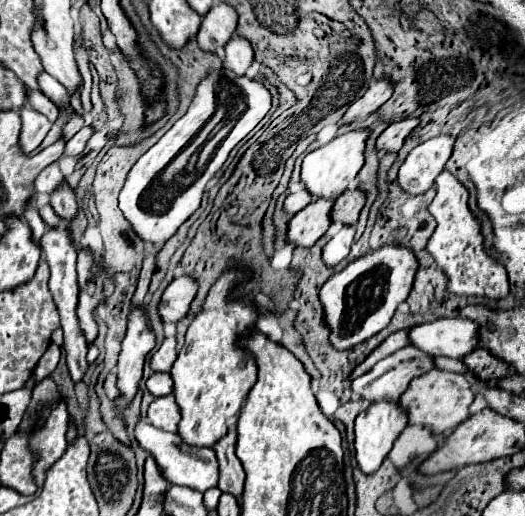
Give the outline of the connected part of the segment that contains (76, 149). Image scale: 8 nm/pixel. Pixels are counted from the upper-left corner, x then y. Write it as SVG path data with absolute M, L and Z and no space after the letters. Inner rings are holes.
M85 125L79 133L75 133L75 135L67 141L67 145L65 145L65 155L81 155L83 149L85 149L87 139L91 137L91 133L93 133L93 127L87 127L87 125Z

